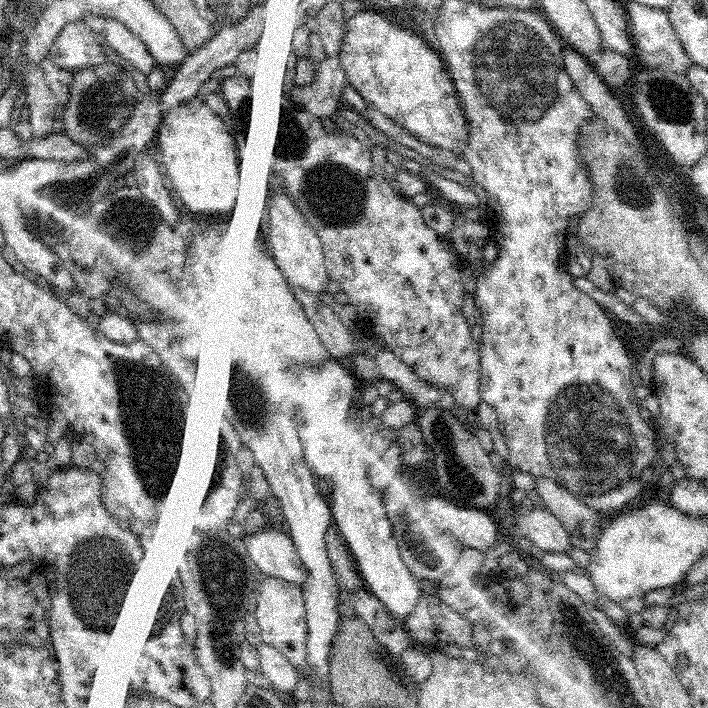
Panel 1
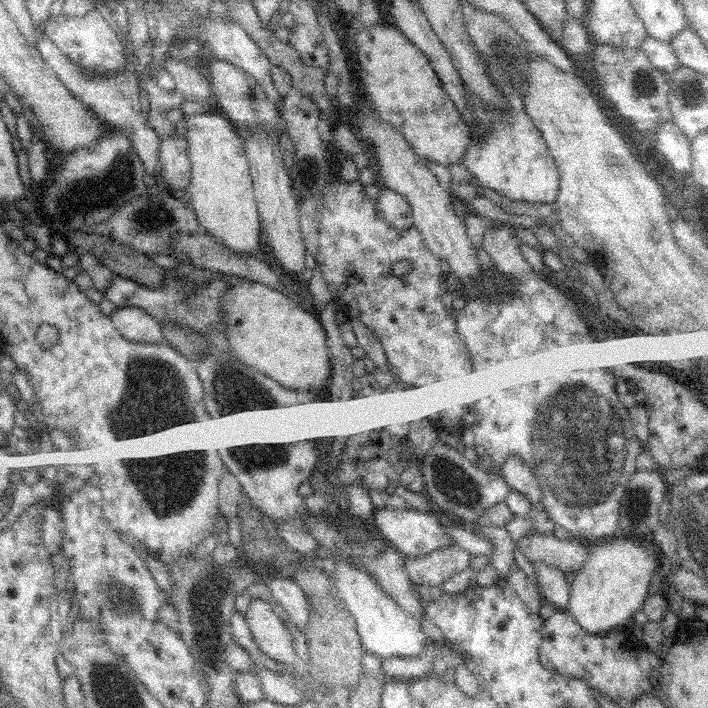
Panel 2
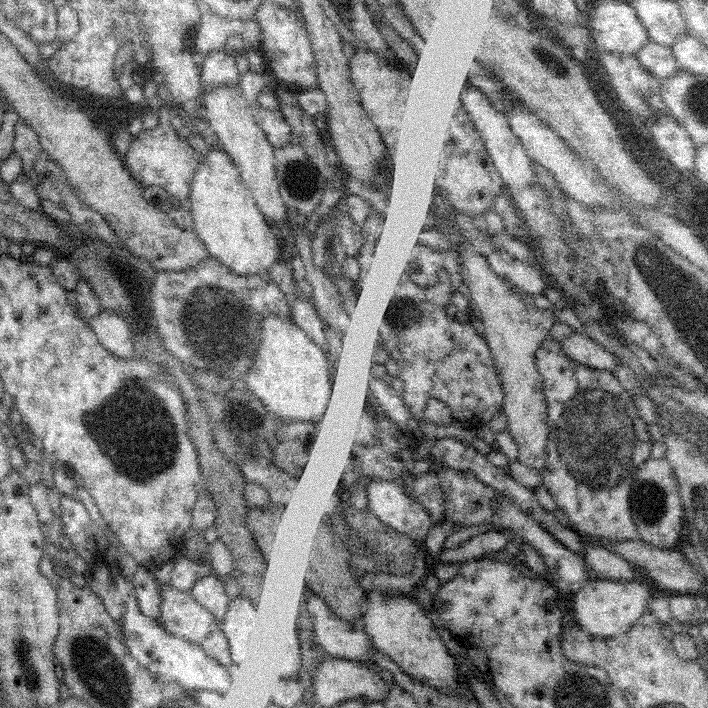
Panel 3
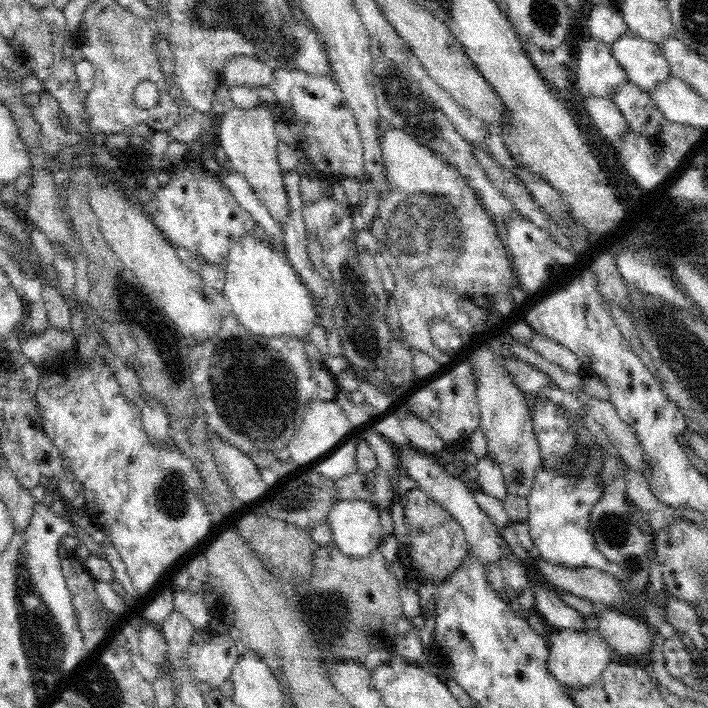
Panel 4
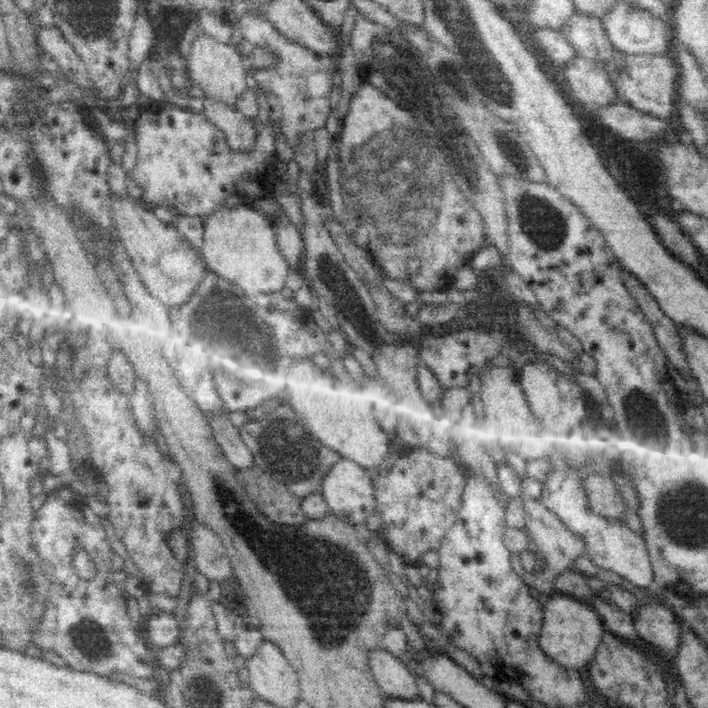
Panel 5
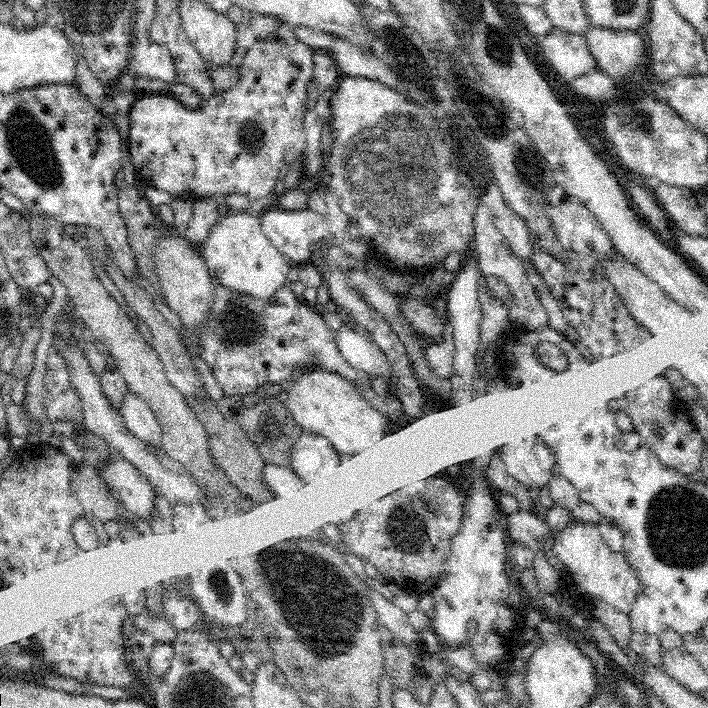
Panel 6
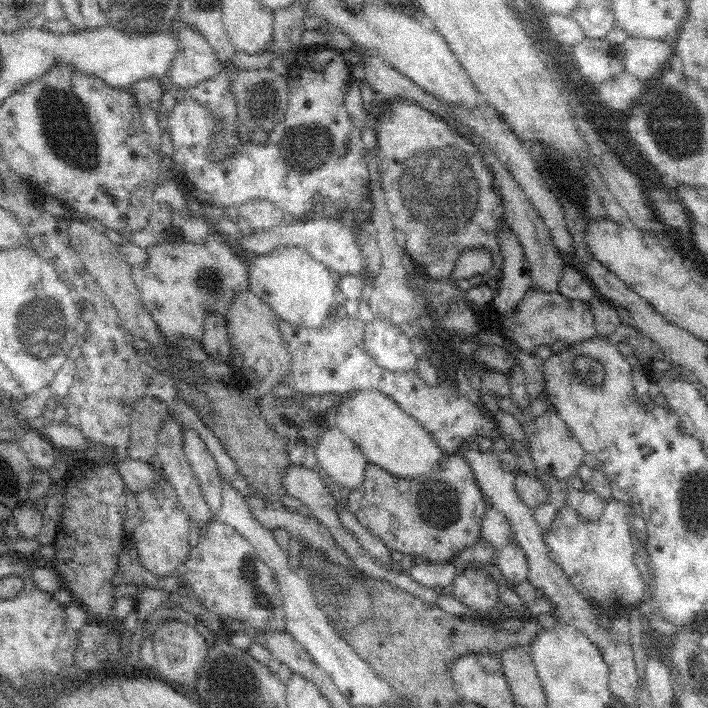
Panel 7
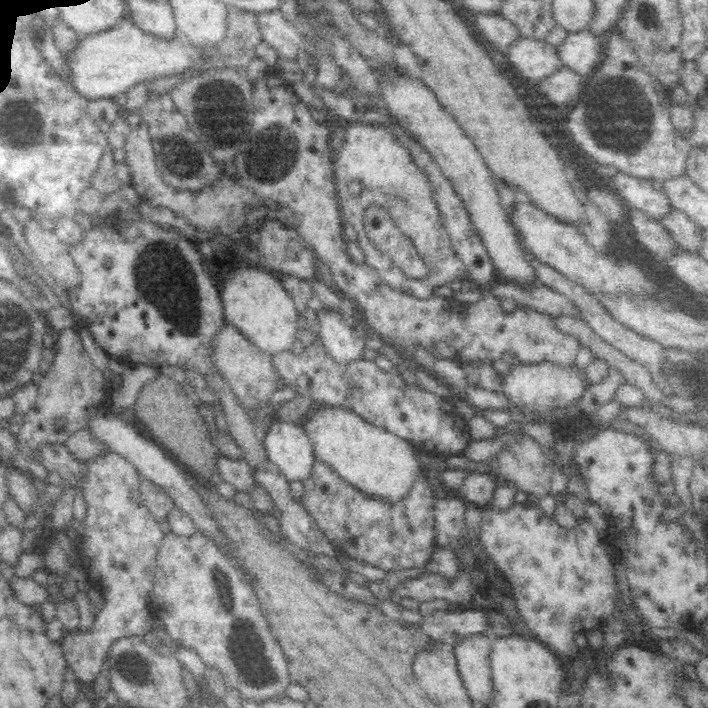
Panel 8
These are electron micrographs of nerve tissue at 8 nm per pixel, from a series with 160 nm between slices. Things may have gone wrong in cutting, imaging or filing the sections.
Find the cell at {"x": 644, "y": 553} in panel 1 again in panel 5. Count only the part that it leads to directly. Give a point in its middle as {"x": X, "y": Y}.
{"x": 570, "y": 631}

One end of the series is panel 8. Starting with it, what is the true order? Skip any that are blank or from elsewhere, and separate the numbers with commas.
8, 7, 6, 5, 4, 3, 2, 1

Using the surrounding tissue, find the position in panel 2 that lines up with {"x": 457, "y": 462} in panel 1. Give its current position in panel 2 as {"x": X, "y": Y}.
{"x": 450, "y": 477}

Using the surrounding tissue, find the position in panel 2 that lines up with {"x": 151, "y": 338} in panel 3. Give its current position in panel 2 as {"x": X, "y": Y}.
{"x": 165, "y": 336}

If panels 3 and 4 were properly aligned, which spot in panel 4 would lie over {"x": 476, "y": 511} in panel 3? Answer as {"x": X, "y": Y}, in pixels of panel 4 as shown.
{"x": 460, "y": 545}

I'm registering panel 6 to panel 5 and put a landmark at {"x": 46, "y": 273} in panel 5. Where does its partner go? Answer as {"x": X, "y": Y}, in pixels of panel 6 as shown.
{"x": 46, "y": 258}

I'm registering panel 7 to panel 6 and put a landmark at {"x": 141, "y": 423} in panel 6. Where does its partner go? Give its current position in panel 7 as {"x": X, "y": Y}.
{"x": 187, "y": 438}

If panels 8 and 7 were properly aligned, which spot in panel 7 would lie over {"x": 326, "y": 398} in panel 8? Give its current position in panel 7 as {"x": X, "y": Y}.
{"x": 364, "y": 392}

